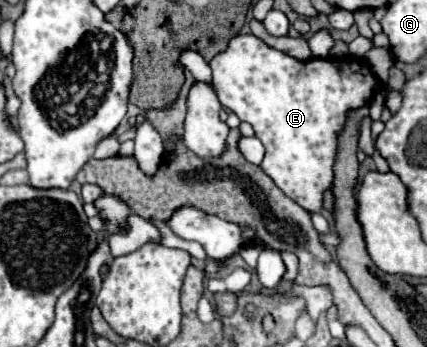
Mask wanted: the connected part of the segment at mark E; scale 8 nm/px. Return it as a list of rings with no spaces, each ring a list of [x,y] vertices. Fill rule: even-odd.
[[[235,35],[227,49],[217,53],[209,67],[213,71],[213,87],[217,91],[219,103],[225,109],[231,109],[241,121],[247,121],[255,137],[261,139],[265,147],[265,157],[261,161],[261,169],[273,179],[273,183],[295,203],[299,203],[309,213],[321,213],[323,209],[323,193],[333,187],[335,179],[335,161],[337,161],[337,145],[339,135],[345,129],[347,113],[351,109],[361,109],[373,99],[373,93],[379,91],[385,99],[389,95],[387,87],[379,83],[375,73],[371,71],[369,63],[363,61],[363,57],[339,57],[337,61],[331,59],[307,59],[299,61],[283,51],[277,51],[269,47],[265,41],[261,41],[255,35]]]

